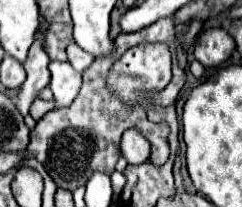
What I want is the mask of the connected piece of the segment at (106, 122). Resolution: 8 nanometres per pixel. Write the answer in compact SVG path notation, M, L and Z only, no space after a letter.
M167 17L167 19L159 19L157 23L135 31L135 33L119 33L115 39L115 53L111 57L99 57L95 59L95 63L83 73L83 87L79 97L71 103L71 107L67 109L53 109L49 111L41 121L37 121L35 129L31 131L31 143L29 149L25 151L25 157L35 157L37 161L41 161L47 169L47 173L53 177L53 181L57 183L57 187L61 189L69 189L75 191L77 187L85 185L91 177L91 173L101 171L111 175L115 171L115 163L119 159L119 141L121 135L127 129L139 129L145 137L149 135L149 143L151 145L150 160L153 165L161 167L167 159L169 159L169 129L167 123L151 123L145 119L145 103L135 105L135 107L125 107L119 99L115 99L107 87L105 87L105 79L107 73L111 69L111 65L133 45L139 43L165 43L171 53L173 53L173 81L169 83L163 91L151 96L152 104L163 105L167 107L169 103L173 103L181 91L181 87L185 85L185 71L179 69L177 65L177 55L175 55L175 25L173 25L175 17Z

